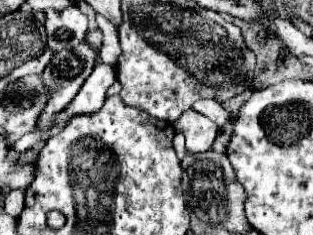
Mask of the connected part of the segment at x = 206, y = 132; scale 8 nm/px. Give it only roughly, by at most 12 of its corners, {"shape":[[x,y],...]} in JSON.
{"shape":[[193,109],[175,129],[185,135],[189,153],[211,149],[219,127]]}

